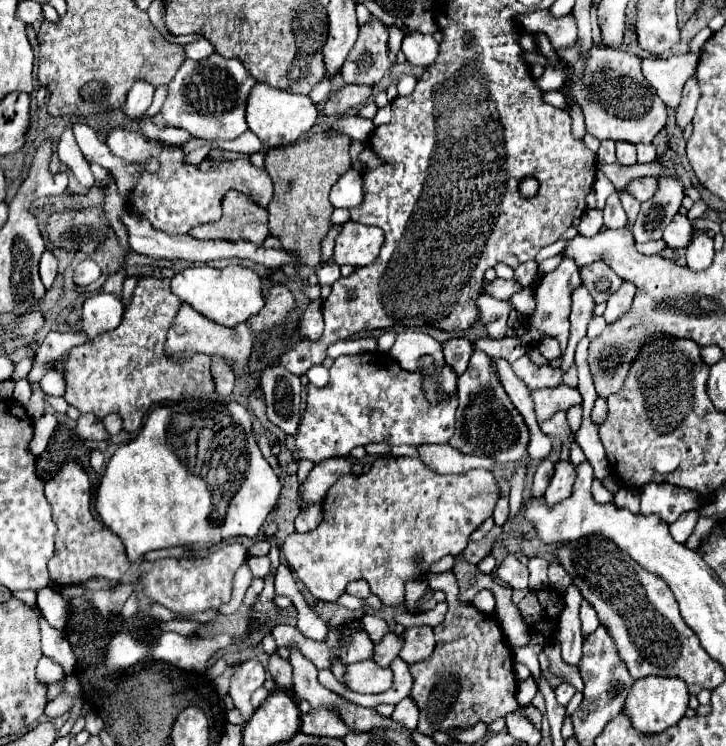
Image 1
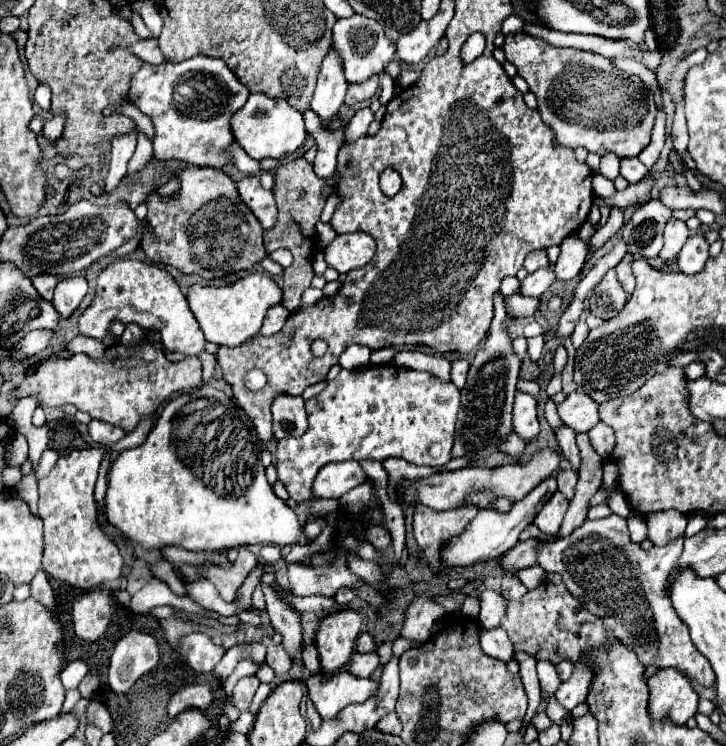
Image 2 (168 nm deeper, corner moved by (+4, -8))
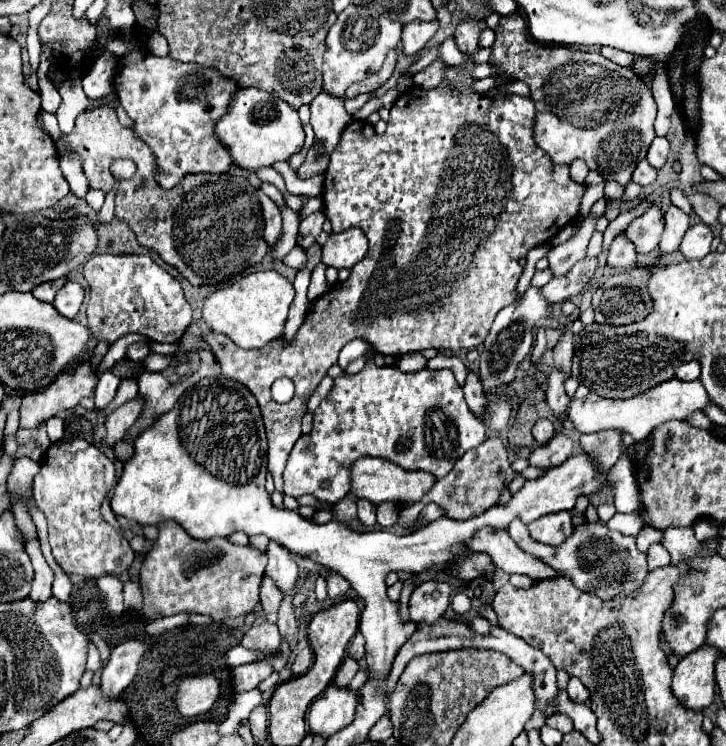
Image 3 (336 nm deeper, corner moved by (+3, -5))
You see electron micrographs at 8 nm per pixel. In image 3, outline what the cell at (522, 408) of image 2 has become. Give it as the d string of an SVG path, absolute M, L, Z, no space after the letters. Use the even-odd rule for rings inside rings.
M538 419L536 425L534 425L534 429L532 429L532 435L534 435L534 439L536 439L538 445L548 443L548 441L552 439L552 435L554 435L554 425L552 425L552 421L548 421L548 419Z

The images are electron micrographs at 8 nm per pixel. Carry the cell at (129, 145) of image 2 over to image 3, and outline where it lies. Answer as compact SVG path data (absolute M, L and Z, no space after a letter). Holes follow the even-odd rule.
M106 195L106 203L98 213L98 221L100 223L110 223L112 219L114 219L114 199L112 199L112 195Z

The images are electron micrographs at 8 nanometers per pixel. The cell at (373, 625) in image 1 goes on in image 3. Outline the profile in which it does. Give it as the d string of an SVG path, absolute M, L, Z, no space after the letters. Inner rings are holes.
M360 633L354 635L354 639L352 639L350 647L348 647L348 657L356 659L356 661L360 661L364 657L364 639L362 639Z

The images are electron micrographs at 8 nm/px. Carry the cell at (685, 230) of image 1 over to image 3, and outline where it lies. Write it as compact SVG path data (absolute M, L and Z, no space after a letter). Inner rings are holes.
M670 205L664 213L664 233L662 233L662 239L660 239L660 249L664 253L676 251L688 227L690 227L688 215L682 209Z

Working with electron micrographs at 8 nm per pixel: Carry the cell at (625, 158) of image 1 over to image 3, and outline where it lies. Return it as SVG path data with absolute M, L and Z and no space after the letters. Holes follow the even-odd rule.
M644 159L644 161L640 161L640 163L638 163L638 167L634 169L632 181L640 183L642 187L644 187L644 185L650 185L650 183L654 183L654 181L656 181L656 169L654 169L654 167L650 167L650 165L648 165L648 161Z

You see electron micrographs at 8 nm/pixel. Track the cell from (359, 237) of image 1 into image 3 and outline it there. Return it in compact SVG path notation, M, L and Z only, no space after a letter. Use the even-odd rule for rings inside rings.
M352 227L342 233L332 233L322 247L322 263L326 267L348 267L352 269L368 251L368 239L366 235Z

